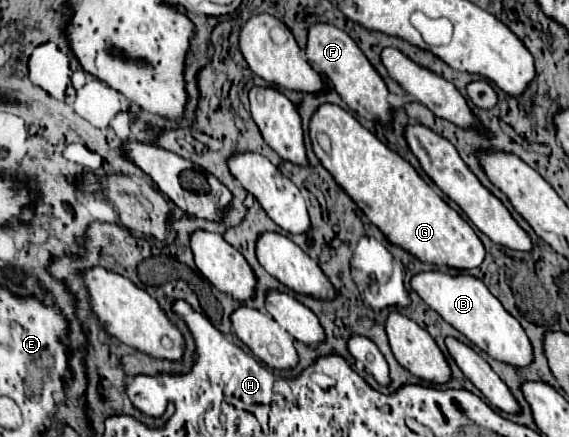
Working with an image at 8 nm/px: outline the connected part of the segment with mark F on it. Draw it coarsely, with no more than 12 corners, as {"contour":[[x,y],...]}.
{"contour":[[308,27],[306,59],[364,119],[390,119],[388,89],[360,47]]}

